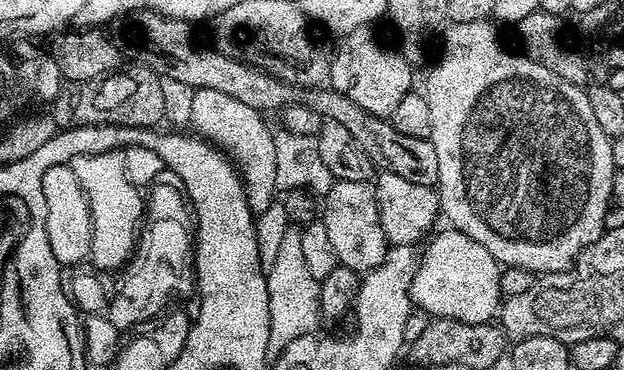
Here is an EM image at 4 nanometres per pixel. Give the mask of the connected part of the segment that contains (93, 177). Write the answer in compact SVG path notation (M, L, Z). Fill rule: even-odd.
M107 152L104 157L94 156L93 159L82 159L79 156L72 159L70 166L85 191L92 213L90 260L96 270L120 270L132 256L139 237L144 216L140 190L136 184L129 181L124 159L119 155L110 155Z

